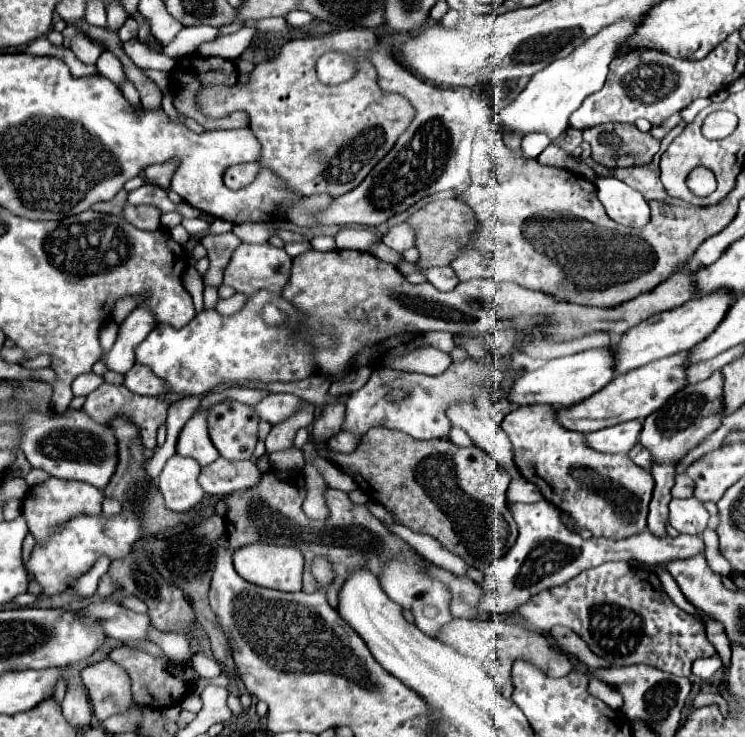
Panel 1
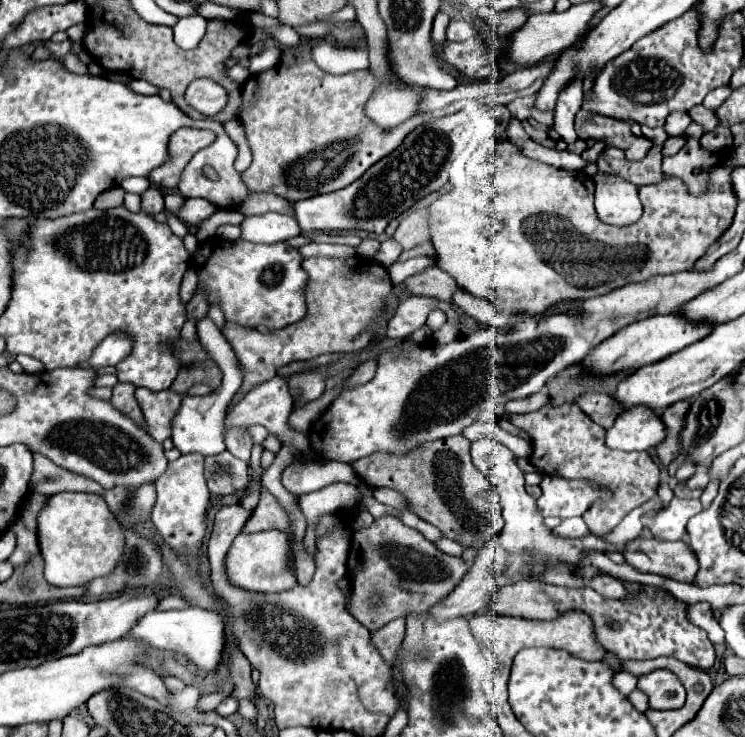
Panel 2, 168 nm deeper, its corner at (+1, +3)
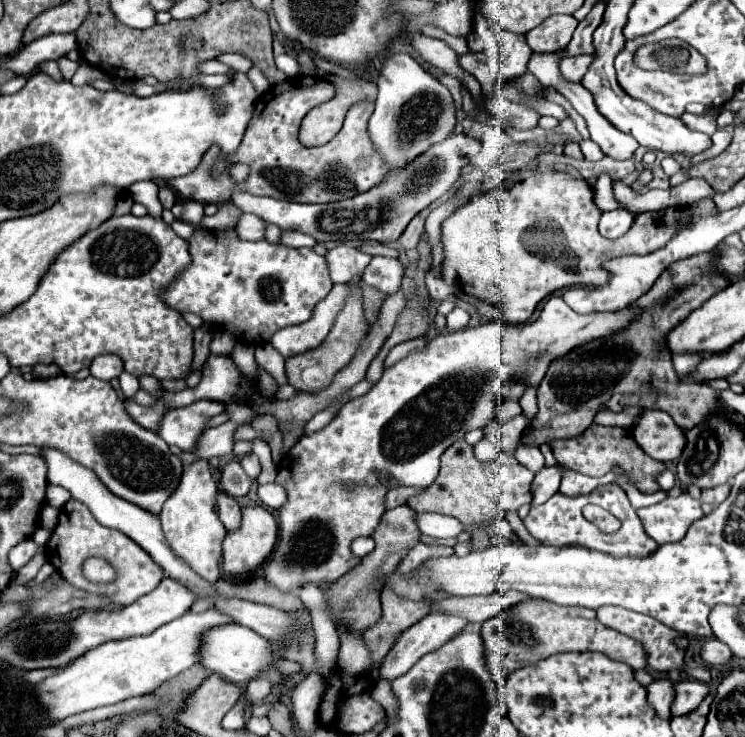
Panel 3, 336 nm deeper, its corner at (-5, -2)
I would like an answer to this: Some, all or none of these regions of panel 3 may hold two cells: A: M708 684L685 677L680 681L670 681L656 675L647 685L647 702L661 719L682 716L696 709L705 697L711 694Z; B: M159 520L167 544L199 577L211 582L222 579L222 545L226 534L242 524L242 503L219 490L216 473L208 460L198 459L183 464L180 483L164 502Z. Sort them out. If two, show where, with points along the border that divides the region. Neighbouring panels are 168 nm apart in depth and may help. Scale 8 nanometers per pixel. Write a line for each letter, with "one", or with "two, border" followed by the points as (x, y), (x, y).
A: two, border (673, 682), (671, 684), (673, 698), (669, 705), (671, 715)
B: two, border (219, 490), (216, 493), (214, 502), (215, 509), (217, 517), (227, 532)

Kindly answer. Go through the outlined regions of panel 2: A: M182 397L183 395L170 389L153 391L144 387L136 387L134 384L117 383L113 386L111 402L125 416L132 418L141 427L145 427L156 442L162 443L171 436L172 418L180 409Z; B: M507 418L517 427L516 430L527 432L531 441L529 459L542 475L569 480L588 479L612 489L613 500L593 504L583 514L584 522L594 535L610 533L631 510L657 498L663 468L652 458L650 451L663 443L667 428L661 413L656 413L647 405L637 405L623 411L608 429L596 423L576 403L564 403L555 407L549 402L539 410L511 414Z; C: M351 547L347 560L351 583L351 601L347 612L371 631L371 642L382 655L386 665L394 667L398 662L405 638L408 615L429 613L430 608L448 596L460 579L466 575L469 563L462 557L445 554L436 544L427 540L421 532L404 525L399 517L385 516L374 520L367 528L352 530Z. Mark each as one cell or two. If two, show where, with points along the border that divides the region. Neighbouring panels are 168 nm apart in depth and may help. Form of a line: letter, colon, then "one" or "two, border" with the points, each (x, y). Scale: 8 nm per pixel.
A: two, border (137, 387), (134, 391), (134, 397), (139, 405), (146, 427)
B: two, border (607, 429), (604, 441), (608, 446), (623, 451), (647, 450), (649, 452)
C: two, border (404, 619), (402, 617), (392, 619), (371, 631)

